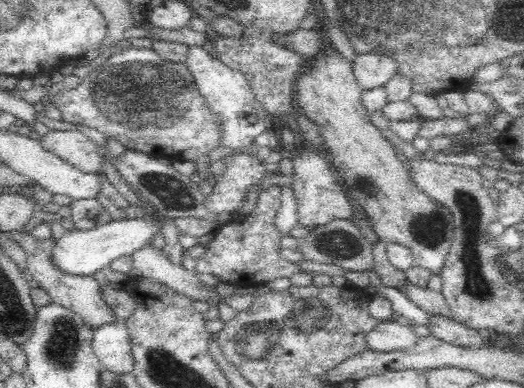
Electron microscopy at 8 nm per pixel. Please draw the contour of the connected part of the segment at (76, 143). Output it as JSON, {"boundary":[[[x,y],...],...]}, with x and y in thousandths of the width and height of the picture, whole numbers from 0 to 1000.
{"boundary":[[[145,332],[94,335],[73,366],[84,387],[139,425],[160,446],[193,443],[193,407],[185,374]]]}

